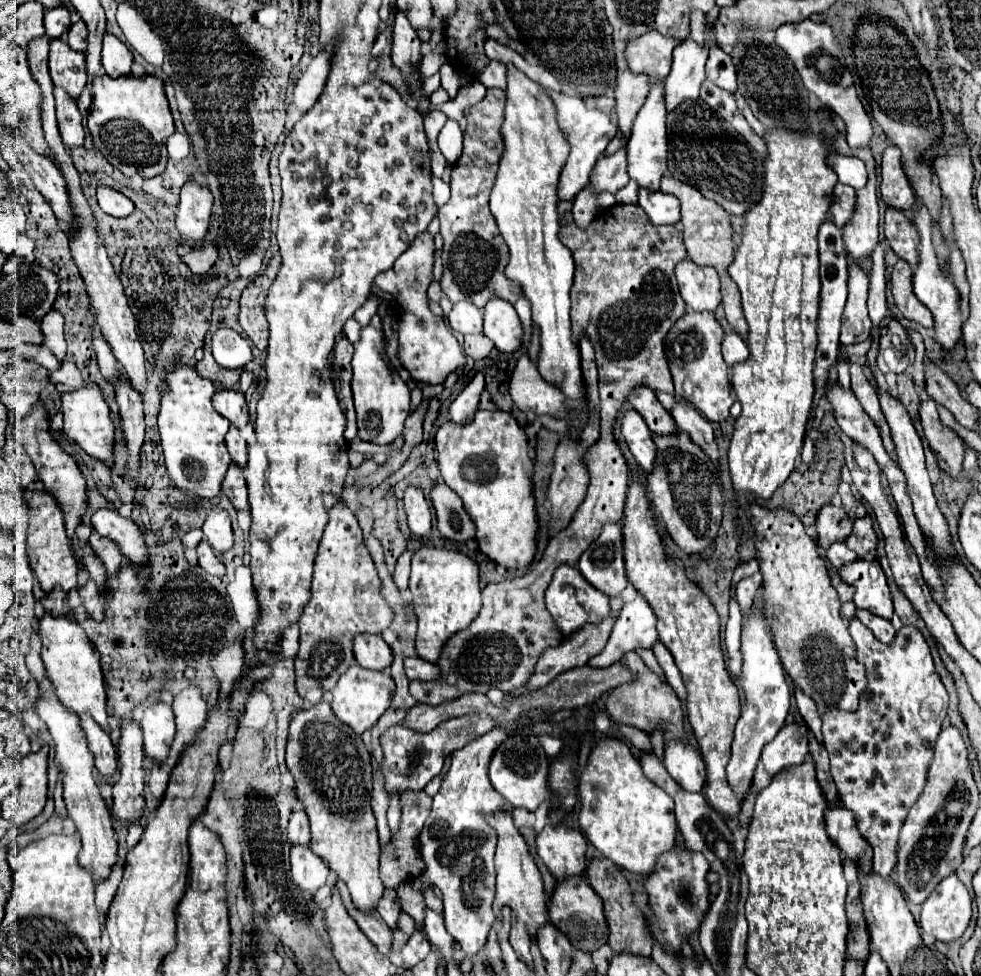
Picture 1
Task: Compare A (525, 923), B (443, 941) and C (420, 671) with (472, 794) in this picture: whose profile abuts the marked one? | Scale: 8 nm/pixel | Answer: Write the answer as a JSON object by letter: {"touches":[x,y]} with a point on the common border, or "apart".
{"A":{"touches":[494,850]},"B":{"touches":[446,929]},"C":"apart"}

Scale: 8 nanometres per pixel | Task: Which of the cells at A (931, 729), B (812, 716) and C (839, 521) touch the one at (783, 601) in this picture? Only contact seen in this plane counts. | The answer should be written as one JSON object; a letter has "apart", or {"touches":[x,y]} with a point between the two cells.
{"A":{"touches":[864,672]},"B":{"touches":[809,697]},"C":{"touches":[819,547]}}

